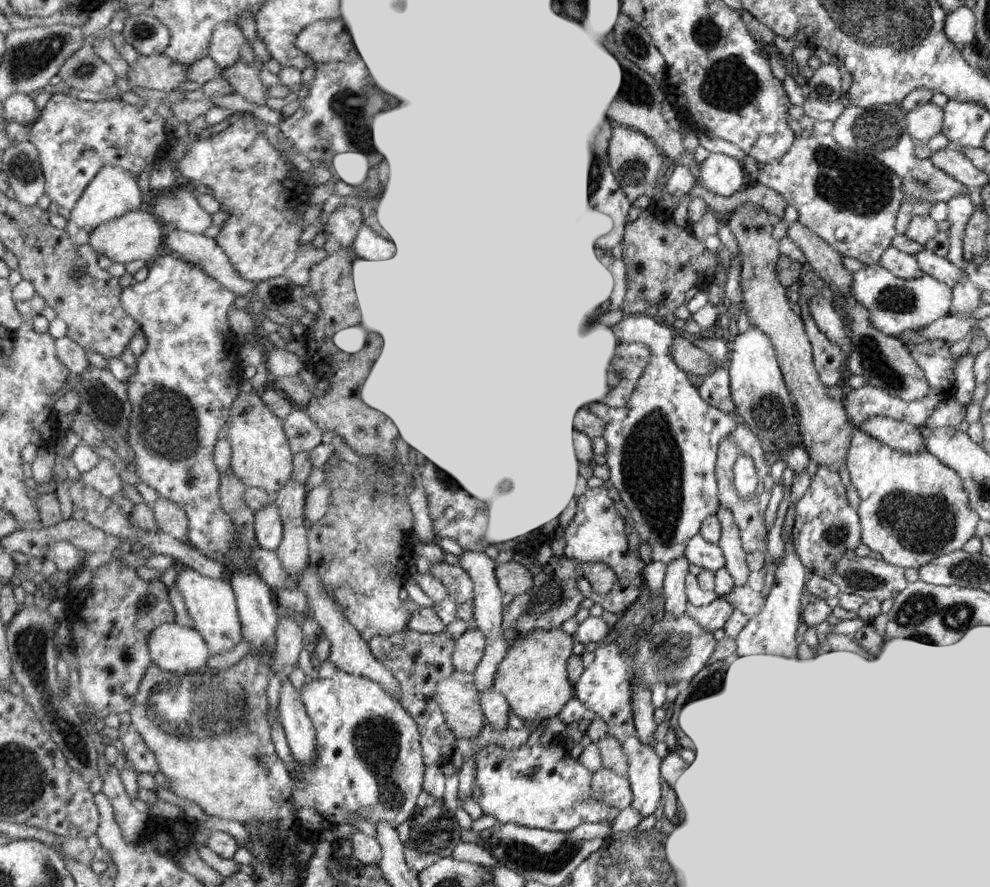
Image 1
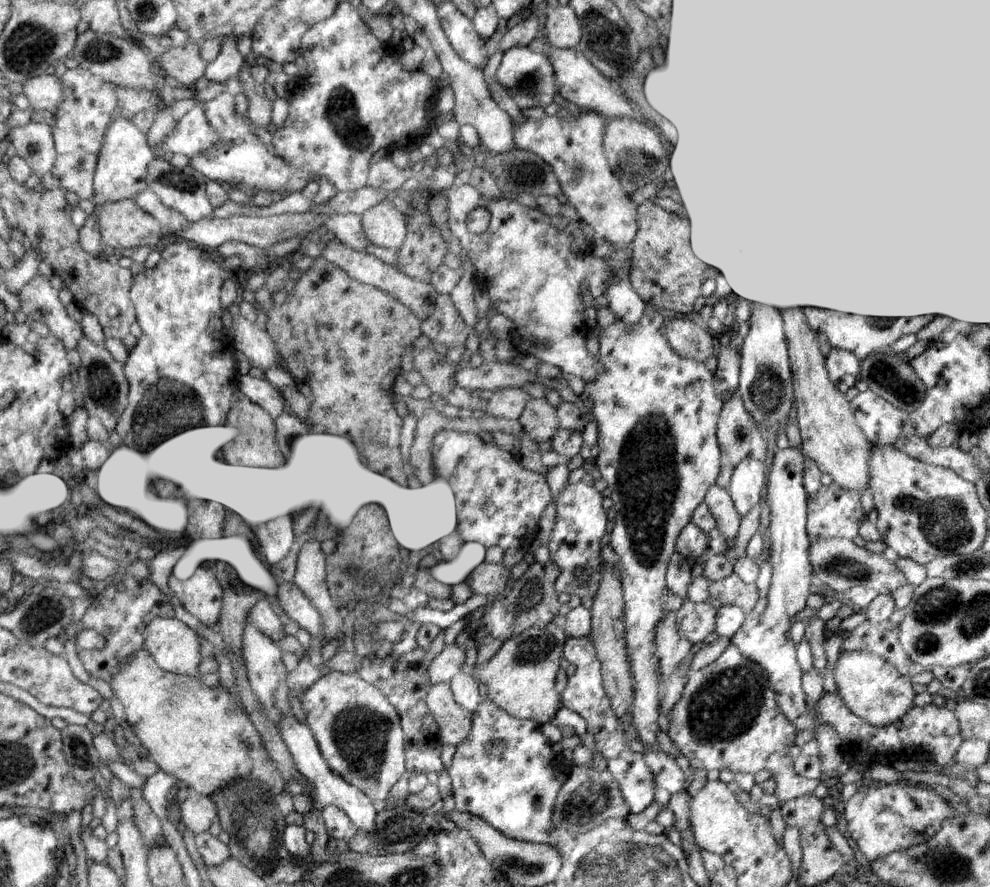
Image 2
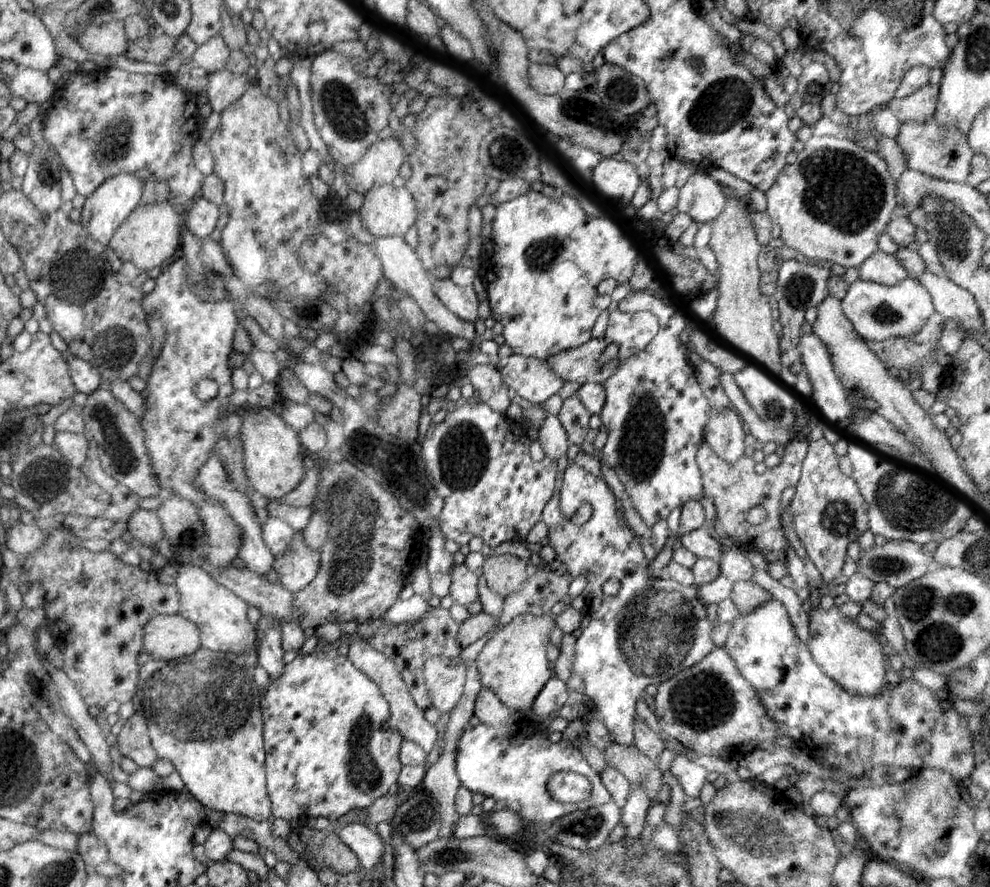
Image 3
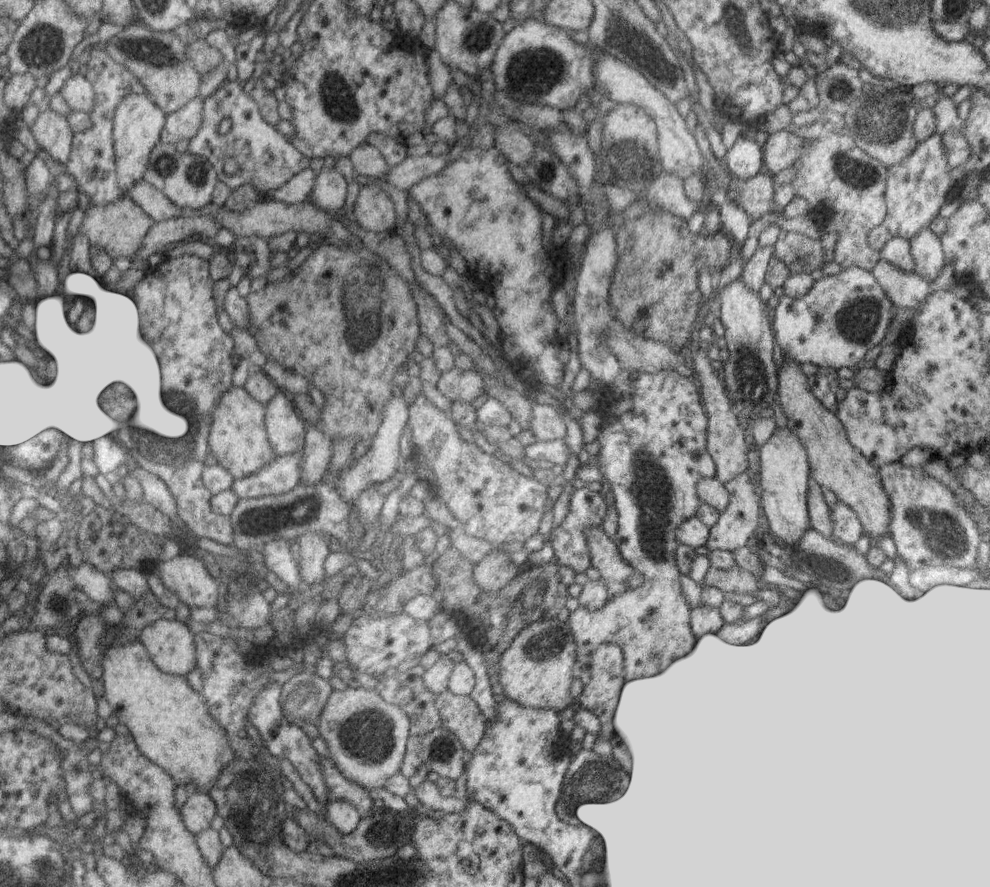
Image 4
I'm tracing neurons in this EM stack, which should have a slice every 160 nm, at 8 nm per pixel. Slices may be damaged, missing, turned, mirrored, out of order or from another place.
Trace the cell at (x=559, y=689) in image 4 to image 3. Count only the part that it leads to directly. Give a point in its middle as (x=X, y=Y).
(x=514, y=662)

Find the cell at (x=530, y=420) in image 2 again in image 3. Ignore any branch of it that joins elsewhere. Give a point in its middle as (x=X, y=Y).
(x=552, y=436)

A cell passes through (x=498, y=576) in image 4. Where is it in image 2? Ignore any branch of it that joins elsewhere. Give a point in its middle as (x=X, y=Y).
(x=486, y=580)

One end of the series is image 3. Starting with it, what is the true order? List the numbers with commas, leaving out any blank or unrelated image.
3, 1, 2, 4

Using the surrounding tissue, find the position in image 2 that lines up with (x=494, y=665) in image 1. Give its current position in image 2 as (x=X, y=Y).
(x=474, y=671)

